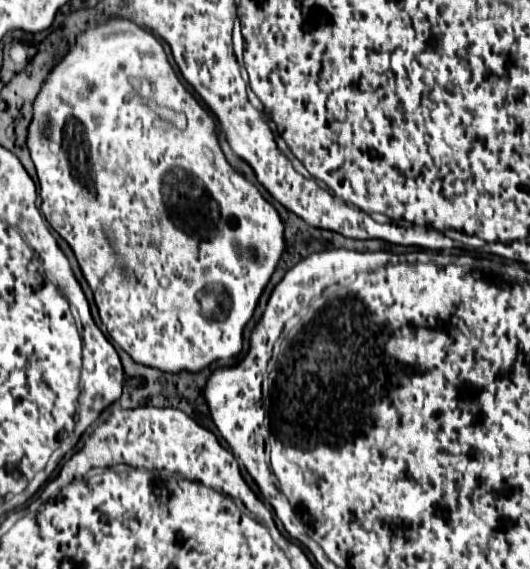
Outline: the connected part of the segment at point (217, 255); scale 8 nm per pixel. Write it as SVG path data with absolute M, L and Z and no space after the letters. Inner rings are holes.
M112 16L106 22L98 24L96 28L90 28L90 30L78 34L74 46L62 58L62 62L52 68L52 72L48 74L48 78L42 84L42 90L38 92L38 96L34 100L32 122L28 126L26 146L30 150L34 166L38 170L40 210L44 212L50 226L74 250L76 260L82 268L82 274L94 292L94 300L96 300L96 306L100 310L102 324L106 326L112 340L116 344L120 344L132 356L134 362L138 362L142 366L158 368L158 370L168 372L168 374L200 372L218 360L232 362L244 348L244 328L252 320L252 314L258 306L258 300L260 300L270 276L274 274L282 252L284 252L284 226L282 226L278 212L270 202L264 200L260 190L248 178L244 178L244 174L240 174L236 168L232 168L226 162L226 156L220 150L214 120L210 118L208 110L198 104L194 94L180 82L180 78L176 76L174 68L168 62L168 56L160 44L160 40L150 30L140 28L138 24L134 24L132 20L122 18L122 16ZM176 172L190 176L192 190L194 190L196 180L204 188L202 198L206 200L206 212L214 212L214 230L206 236L206 240L192 238L186 232L180 232L168 216L162 216L162 200L158 200L158 194L156 194L158 190L154 188L154 182L166 182L166 178L170 180L172 176L176 176Z

